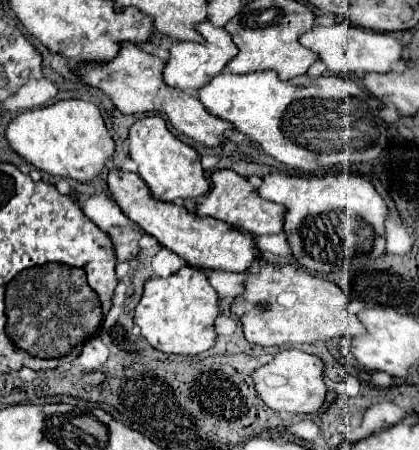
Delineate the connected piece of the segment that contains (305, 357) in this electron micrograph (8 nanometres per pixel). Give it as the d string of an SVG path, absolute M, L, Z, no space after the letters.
M279 350L269 364L263 364L253 372L255 392L271 410L287 410L291 414L317 412L325 402L325 382L323 382L323 362L303 350Z

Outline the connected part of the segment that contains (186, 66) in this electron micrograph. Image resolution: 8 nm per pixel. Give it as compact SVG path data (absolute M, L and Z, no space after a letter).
M209 20L199 22L197 32L205 38L203 44L197 42L177 42L169 48L169 58L165 60L163 68L163 82L175 88L185 88L185 92L197 92L201 86L205 86L213 76L217 76L225 64L237 54L237 46L233 44L231 36L225 32L225 28L213 26Z

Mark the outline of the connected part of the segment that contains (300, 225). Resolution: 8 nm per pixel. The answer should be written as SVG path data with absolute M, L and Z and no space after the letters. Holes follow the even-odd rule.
M275 172L275 174L267 174L263 178L263 184L257 188L257 194L263 196L265 200L273 200L277 204L283 204L285 206L285 214L283 214L283 232L287 234L287 242L289 242L289 248L291 248L291 254L293 258L305 266L307 270L311 272L319 272L319 274L329 274L329 272L339 272L341 270L341 264L351 264L351 262L367 262L371 258L377 258L385 252L385 216L387 216L387 204L385 200L377 194L377 190L373 188L373 184L363 178L361 174L323 174L323 176L289 176L289 174L281 174L281 172ZM333 212L341 212L341 224L335 224L335 218L329 218Z

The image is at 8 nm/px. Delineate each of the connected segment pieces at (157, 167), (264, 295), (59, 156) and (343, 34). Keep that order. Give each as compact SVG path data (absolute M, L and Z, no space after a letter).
M155 114L143 120L137 120L129 128L129 156L137 162L137 174L149 186L151 194L163 202L177 202L187 196L205 196L209 192L209 182L203 174L197 152L175 138L167 126L165 118Z
M263 264L257 274L247 276L243 288L243 294L231 302L231 312L241 320L243 334L251 344L285 348L287 344L313 344L321 336L339 338L365 332L359 318L347 310L345 292L337 284L297 266Z
M59 100L51 106L21 112L5 128L5 138L35 168L77 182L87 182L105 172L105 162L115 152L113 138L105 128L99 108L85 100Z
M345 22L331 26L313 26L305 34L301 34L299 42L313 50L319 60L327 66L331 74L355 74L361 76L365 72L389 72L395 64L401 62L401 42L391 34L363 30Z

